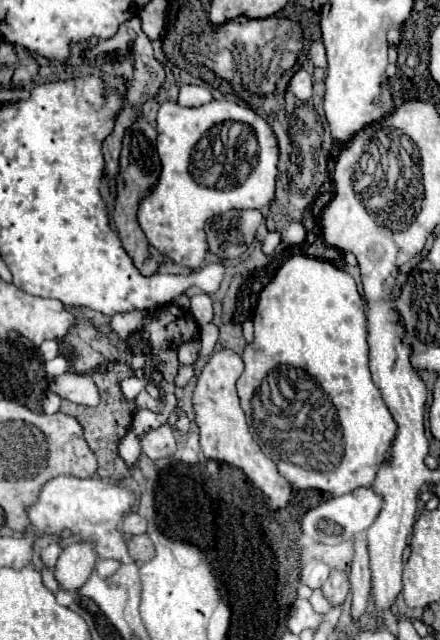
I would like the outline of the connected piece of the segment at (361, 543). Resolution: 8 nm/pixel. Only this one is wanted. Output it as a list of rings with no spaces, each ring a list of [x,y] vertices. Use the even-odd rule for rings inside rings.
[[[354,540],[354,560],[350,566],[350,584],[352,584],[352,618],[364,614],[370,598],[370,556],[366,540]]]

